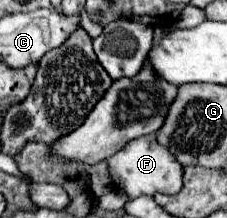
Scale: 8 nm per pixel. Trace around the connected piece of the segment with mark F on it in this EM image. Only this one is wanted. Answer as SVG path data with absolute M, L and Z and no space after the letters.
M145 135L141 139L133 139L131 143L127 143L127 147L123 147L115 155L111 155L107 159L107 165L111 171L113 187L119 191L125 191L131 199L135 199L139 195L155 195L155 193L175 195L183 183L183 167L169 153L167 147L157 143L155 135Z

